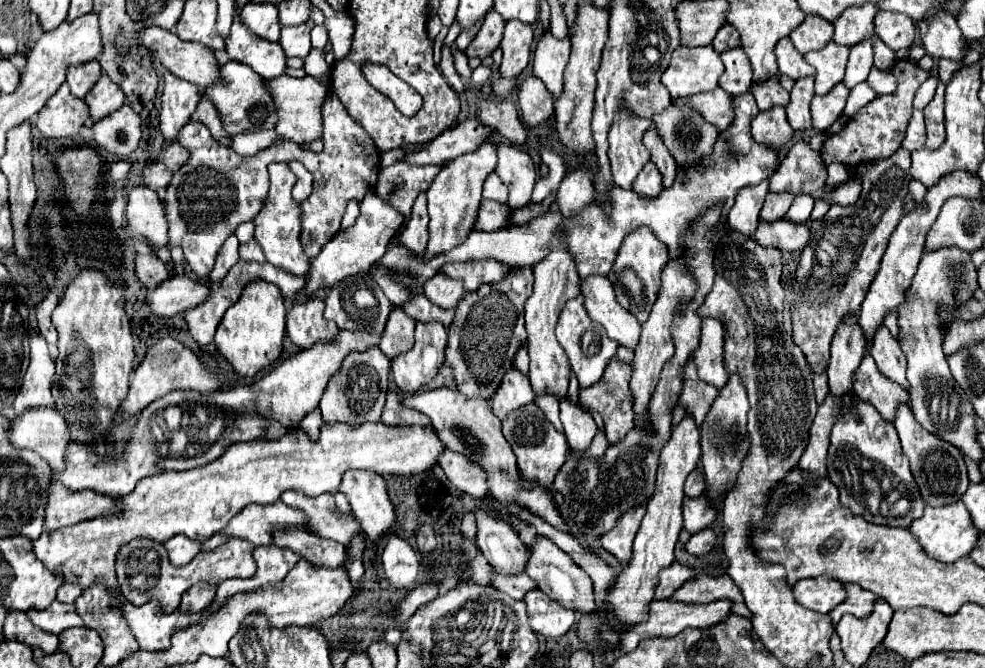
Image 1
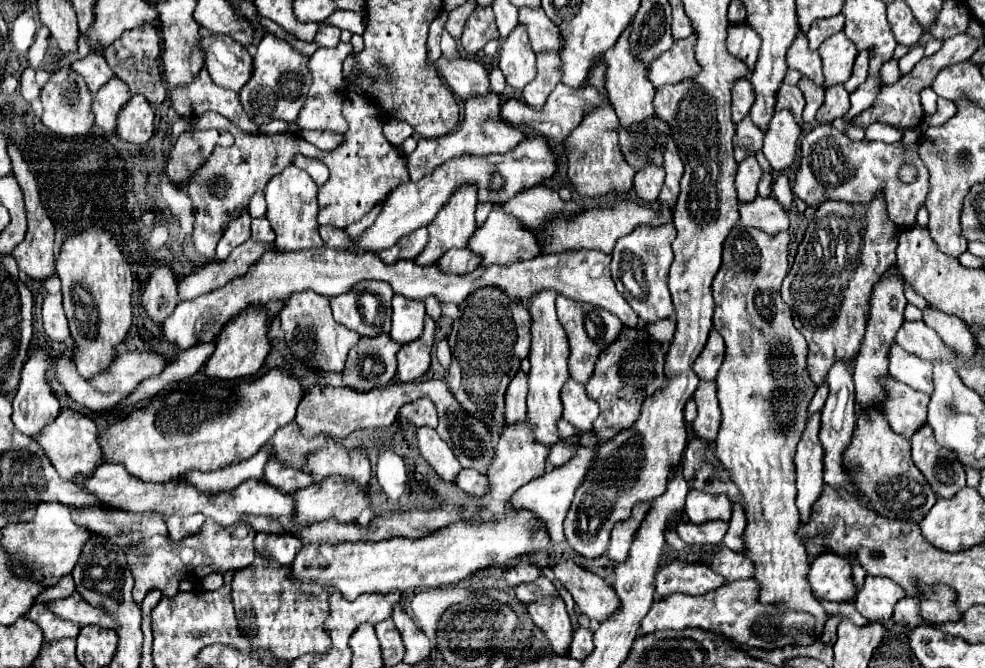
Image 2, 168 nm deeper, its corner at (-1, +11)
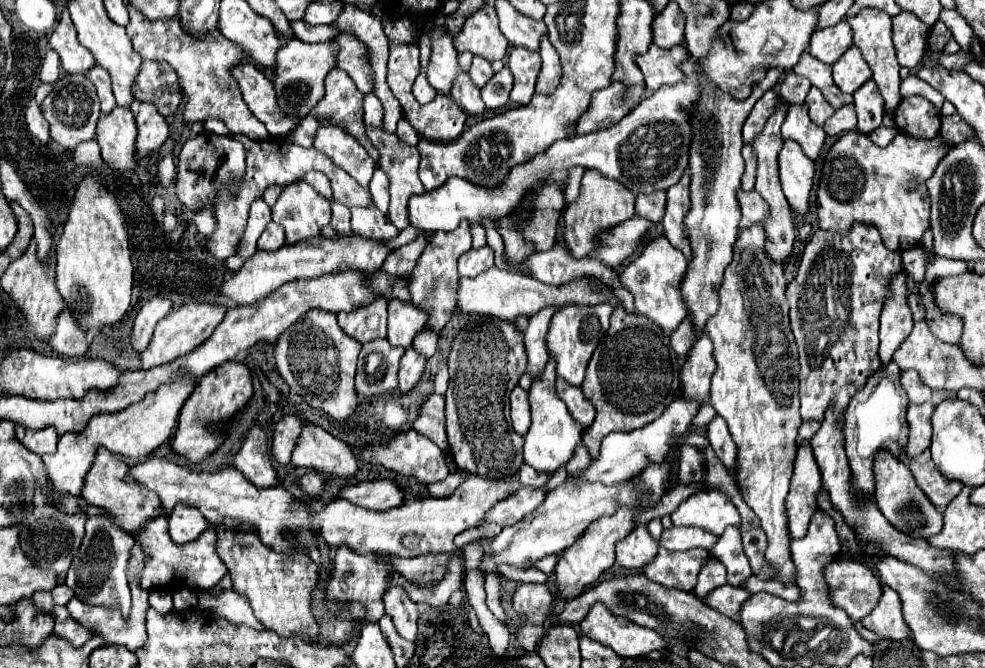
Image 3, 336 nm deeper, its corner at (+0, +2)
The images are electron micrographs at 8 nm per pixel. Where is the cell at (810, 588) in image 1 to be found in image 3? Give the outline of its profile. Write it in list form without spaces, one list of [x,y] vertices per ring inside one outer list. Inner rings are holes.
[[[835,559],[825,565],[825,583],[831,603],[845,609],[853,621],[861,621],[881,597],[881,581],[869,567],[853,559]]]

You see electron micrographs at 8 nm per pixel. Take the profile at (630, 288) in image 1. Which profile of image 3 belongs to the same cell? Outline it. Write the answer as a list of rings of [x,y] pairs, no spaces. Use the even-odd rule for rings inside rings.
[[[655,237],[649,243],[643,245],[643,249],[637,253],[633,261],[621,269],[619,279],[623,289],[627,289],[633,299],[635,299],[635,311],[653,323],[657,323],[661,329],[673,331],[685,317],[685,305],[681,305],[681,295],[679,295],[679,281],[685,275],[687,269],[687,259],[685,255],[675,249],[665,237]]]

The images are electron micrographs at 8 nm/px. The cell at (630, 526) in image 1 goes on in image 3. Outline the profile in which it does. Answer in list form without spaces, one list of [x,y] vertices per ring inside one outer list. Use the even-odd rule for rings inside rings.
[[[639,525],[625,539],[617,541],[617,565],[625,569],[643,569],[657,555],[659,543],[651,537],[647,525]]]

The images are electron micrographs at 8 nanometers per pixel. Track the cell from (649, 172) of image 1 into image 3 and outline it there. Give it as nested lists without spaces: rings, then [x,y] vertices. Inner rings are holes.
[[[657,191],[657,193],[639,193],[637,195],[637,205],[635,211],[639,217],[647,219],[647,221],[661,221],[661,213],[665,211],[665,191]]]

